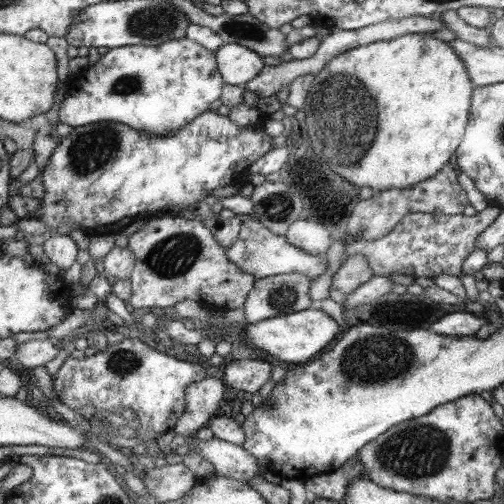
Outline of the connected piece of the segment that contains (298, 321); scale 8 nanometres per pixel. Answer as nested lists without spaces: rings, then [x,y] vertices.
[[[308,309],[290,315],[278,315],[273,319],[261,320],[261,322],[248,323],[245,330],[250,342],[272,354],[282,362],[294,364],[308,363],[318,358],[324,350],[327,350],[337,338],[344,332],[347,325],[336,322],[332,317],[318,309]]]

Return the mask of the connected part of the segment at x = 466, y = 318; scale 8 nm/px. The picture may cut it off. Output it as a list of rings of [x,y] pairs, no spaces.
[[[451,311],[431,324],[431,331],[442,333],[442,336],[468,338],[476,336],[484,326],[485,320],[474,313]]]

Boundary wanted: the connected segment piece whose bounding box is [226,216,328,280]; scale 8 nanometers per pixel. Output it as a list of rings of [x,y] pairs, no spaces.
[[[252,216],[242,217],[240,239],[230,249],[226,249],[226,252],[228,252],[229,259],[235,265],[254,275],[256,280],[291,272],[299,272],[316,280],[328,268],[326,253],[314,256],[313,253],[297,248],[288,241],[288,238],[274,233],[256,217]]]

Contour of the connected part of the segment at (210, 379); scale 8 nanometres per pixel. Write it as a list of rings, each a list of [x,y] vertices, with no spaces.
[[[212,372],[200,382],[191,384],[185,391],[185,414],[177,420],[174,431],[176,435],[192,437],[196,432],[208,426],[210,418],[220,408],[226,386],[222,384],[220,375]]]

